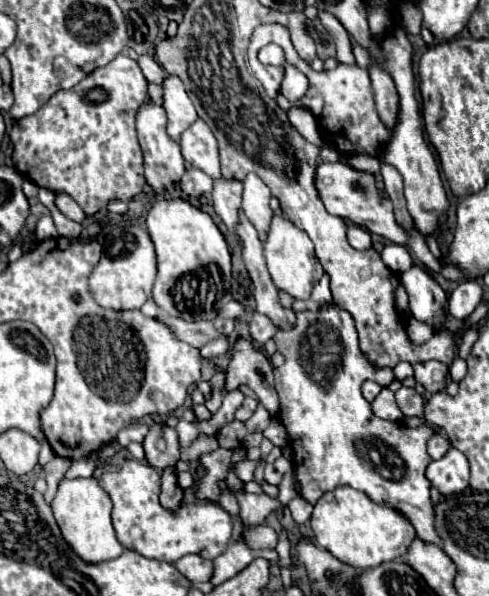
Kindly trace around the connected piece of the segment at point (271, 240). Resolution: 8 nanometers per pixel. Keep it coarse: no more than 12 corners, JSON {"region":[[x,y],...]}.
{"region":[[272,215],[262,247],[274,285],[310,299],[322,265],[306,231]]}

